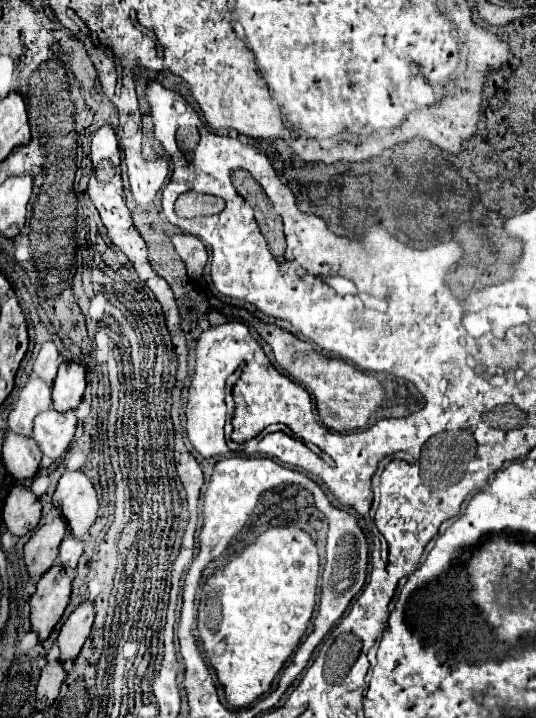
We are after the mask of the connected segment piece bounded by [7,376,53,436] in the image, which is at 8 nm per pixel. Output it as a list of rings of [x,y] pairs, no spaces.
[[[29,376],[27,386],[21,390],[15,408],[9,412],[9,428],[17,434],[31,436],[33,418],[51,406],[51,386],[45,384],[39,376]]]

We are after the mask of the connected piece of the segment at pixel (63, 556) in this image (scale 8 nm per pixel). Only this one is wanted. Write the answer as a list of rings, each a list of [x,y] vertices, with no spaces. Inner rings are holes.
[[[71,532],[65,534],[61,548],[59,548],[59,562],[67,568],[67,572],[73,572],[77,568],[79,556],[83,554],[83,540],[71,536]]]

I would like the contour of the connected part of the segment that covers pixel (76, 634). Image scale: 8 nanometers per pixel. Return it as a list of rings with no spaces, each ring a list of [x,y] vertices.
[[[69,618],[63,626],[61,626],[61,632],[59,632],[59,640],[57,640],[57,646],[61,650],[59,654],[59,660],[65,662],[65,660],[73,660],[81,646],[83,646],[83,628],[81,628],[81,620],[79,618]]]

